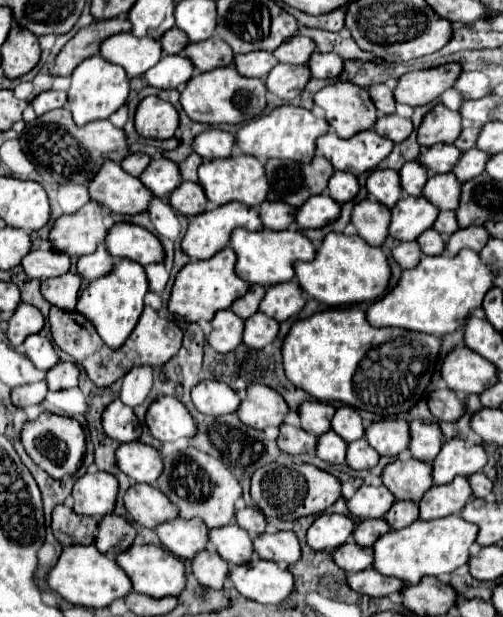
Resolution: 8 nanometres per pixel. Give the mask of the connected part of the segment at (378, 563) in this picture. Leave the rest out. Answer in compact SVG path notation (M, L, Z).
M446 516L436 520L416 520L402 530L390 530L380 536L372 550L372 568L384 576L394 576L406 584L418 584L422 576L438 576L444 572L454 572L464 566L470 558L470 546L474 544L478 528L460 516Z

